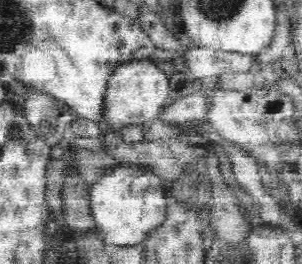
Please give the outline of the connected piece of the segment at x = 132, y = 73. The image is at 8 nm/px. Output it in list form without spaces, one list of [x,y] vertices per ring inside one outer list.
[[[136,59],[125,61],[109,77],[106,92],[106,112],[108,120],[112,123],[112,131],[130,125],[138,127],[152,122],[162,113],[164,102],[170,93],[168,75],[152,62],[152,59]]]

